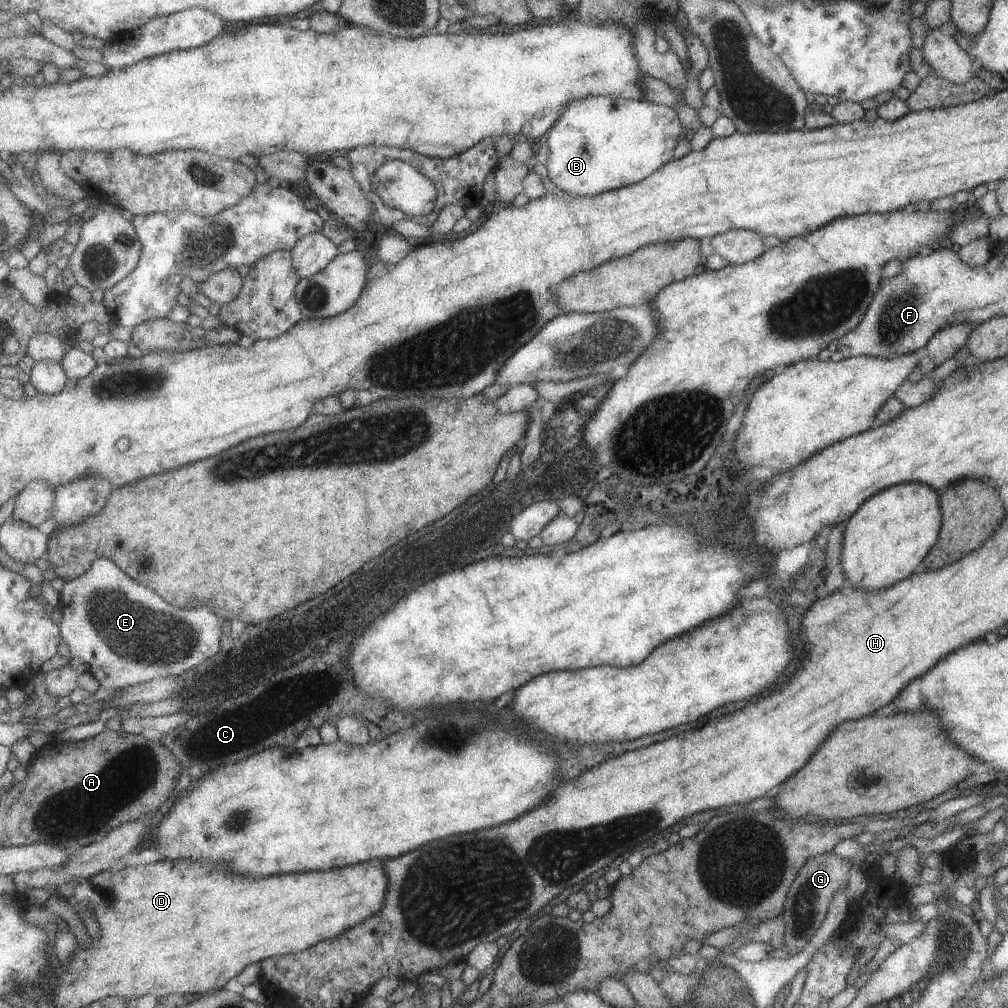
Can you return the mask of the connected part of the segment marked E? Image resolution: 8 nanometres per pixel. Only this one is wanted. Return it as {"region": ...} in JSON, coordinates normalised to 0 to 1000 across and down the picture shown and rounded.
{"region":[[[98,553],[87,569],[64,577],[60,590],[61,624],[71,651],[90,661],[107,685],[122,685],[170,671],[188,670],[220,645],[224,614],[206,603],[183,605],[125,569],[110,554]]]}

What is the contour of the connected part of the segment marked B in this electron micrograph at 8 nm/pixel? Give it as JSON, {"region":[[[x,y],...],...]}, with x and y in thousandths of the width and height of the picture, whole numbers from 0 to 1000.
{"region":[[[603,94],[575,97],[563,105],[554,123],[545,131],[544,175],[558,189],[576,195],[591,194],[631,183],[669,157],[669,147],[678,129],[671,109],[639,97],[627,99],[606,97]]]}

